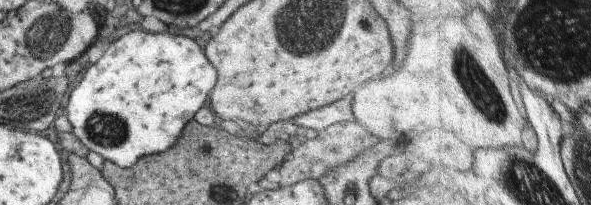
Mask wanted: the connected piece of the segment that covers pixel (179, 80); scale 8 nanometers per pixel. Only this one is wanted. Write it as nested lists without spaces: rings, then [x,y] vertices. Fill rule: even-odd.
[[[166,28],[160,32],[134,30],[109,43],[104,56],[91,64],[82,80],[70,92],[67,117],[72,133],[89,151],[96,152],[105,160],[120,168],[129,169],[140,158],[158,154],[176,144],[188,121],[204,106],[216,84],[216,70],[204,50],[191,38],[174,34]]]

